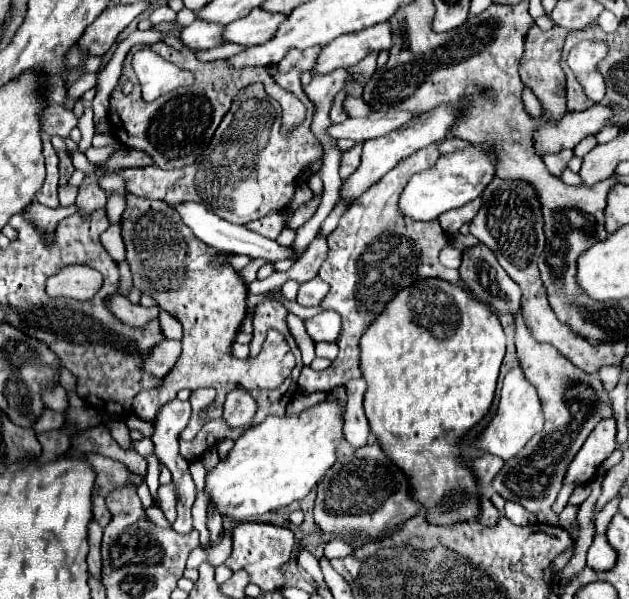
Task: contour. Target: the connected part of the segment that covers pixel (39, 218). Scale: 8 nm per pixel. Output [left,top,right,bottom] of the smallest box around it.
[27,202,77,240]

